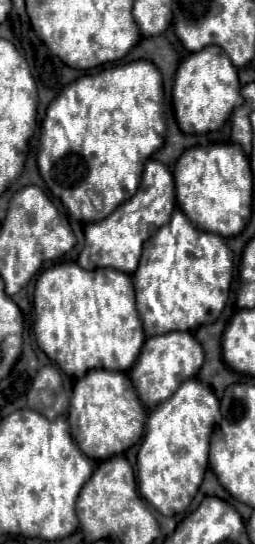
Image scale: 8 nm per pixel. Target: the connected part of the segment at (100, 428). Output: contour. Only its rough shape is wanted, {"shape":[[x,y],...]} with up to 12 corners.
{"shape":[[91,369],[75,385],[71,435],[103,461],[143,435],[125,373]]}

